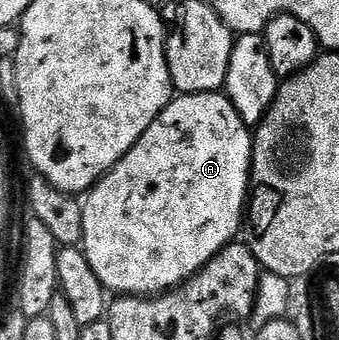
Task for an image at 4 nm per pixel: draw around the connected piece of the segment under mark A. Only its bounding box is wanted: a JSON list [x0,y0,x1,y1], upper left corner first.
[81,93,254,297]

